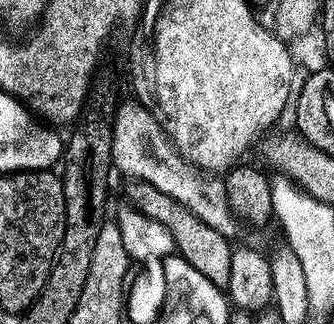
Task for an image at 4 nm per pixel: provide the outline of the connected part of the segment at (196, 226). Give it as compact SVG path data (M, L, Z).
M136 181L128 182L127 185L128 201L126 202L145 217L165 225L169 229L170 236L173 237L177 254L185 261L189 261L189 265L193 265L193 269L197 269L197 273L201 273L201 277L209 277L209 281L213 281L213 285L217 285L220 289L226 288L229 281L229 261L233 250L229 239L222 236L212 226L205 225L205 222L201 221L201 217L197 217L185 205L181 205L173 197L161 193L161 190L155 189L153 185Z

